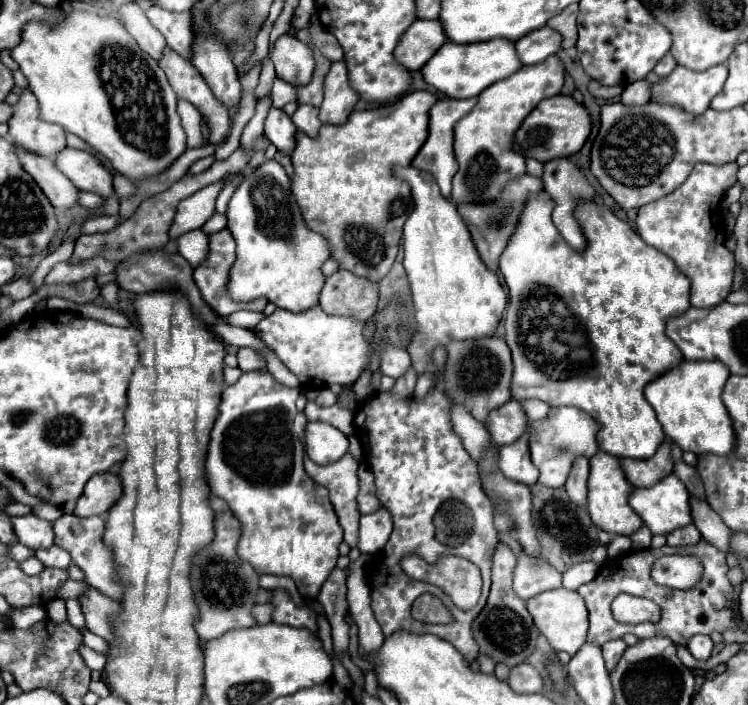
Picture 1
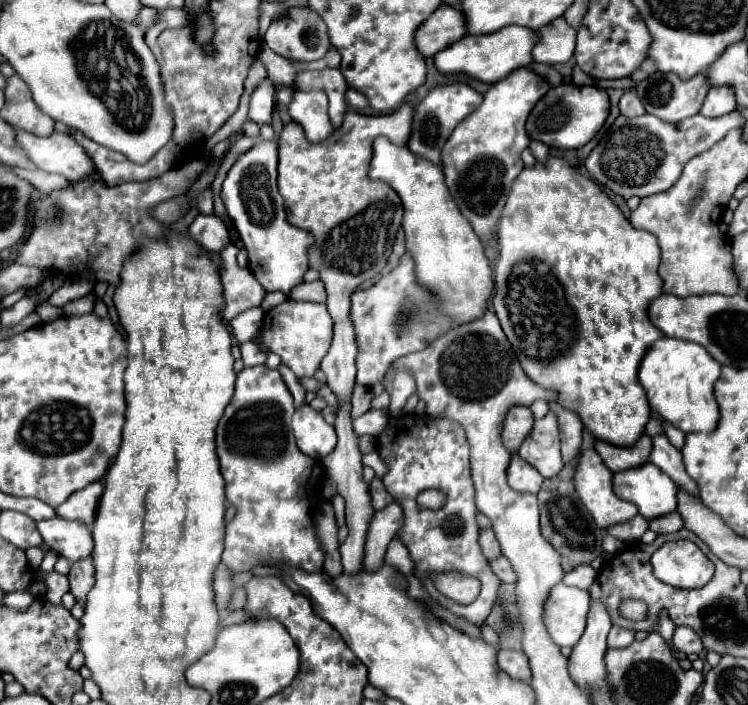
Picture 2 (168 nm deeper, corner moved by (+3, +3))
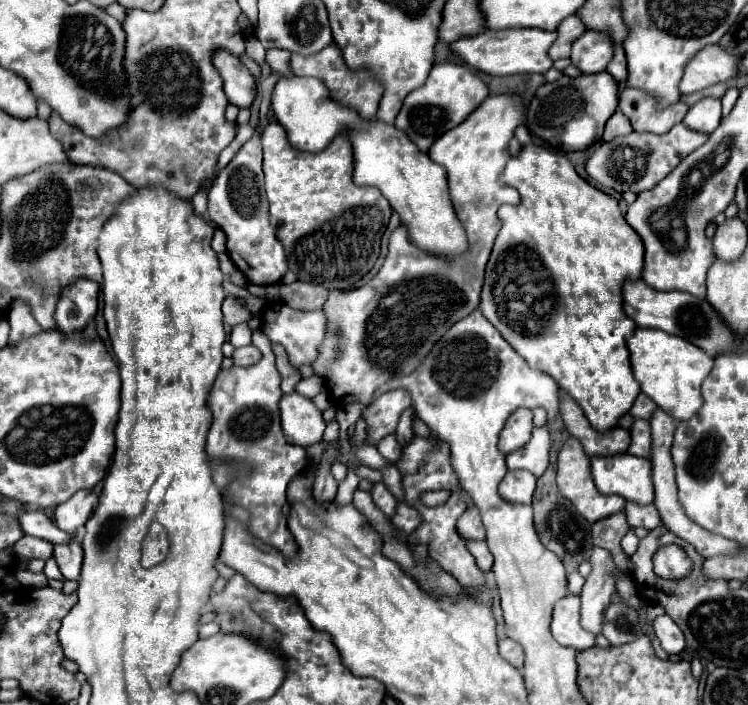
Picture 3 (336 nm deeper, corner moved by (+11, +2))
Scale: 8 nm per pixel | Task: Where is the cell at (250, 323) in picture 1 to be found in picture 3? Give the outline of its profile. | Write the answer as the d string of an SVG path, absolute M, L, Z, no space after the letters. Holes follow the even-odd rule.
M235 324L231 328L231 336L229 336L229 342L235 346L235 348L241 348L241 346L247 346L251 342L251 330L247 324Z

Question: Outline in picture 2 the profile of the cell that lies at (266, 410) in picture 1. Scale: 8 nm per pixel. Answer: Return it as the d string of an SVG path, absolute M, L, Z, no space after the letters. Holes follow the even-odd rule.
M267 365L245 367L237 373L235 393L217 427L217 455L221 461L221 475L227 483L227 503L237 507L237 515L227 523L223 565L231 571L251 571L257 565L291 563L305 571L321 571L323 551L313 527L313 505L309 501L311 489L319 489L321 463L303 455L293 439L291 415L293 397L285 387L279 371Z

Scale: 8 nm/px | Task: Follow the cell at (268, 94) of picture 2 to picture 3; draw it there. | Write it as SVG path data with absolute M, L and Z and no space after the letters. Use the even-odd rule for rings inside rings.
M217 52L215 66L223 78L227 100L237 108L249 108L255 100L255 78L243 62L229 52Z

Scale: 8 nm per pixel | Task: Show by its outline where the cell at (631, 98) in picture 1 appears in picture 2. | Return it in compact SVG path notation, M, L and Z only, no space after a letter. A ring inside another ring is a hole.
M629 91L629 93L625 93L625 95L621 97L619 109L621 109L621 115L625 115L625 117L629 117L629 119L645 113L645 109L643 109L643 105L641 105L641 101L639 101L639 97L637 97L635 91Z

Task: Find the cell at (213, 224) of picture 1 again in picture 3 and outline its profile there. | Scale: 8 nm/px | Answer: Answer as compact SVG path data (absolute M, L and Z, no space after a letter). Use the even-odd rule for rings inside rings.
M199 190L193 198L191 198L191 204L193 204L193 210L197 216L205 218L207 216L207 192Z

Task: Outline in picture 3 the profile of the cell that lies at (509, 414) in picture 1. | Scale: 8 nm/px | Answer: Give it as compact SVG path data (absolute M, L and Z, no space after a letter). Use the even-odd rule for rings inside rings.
M525 408L515 410L507 418L507 422L499 434L499 450L503 454L509 454L509 452L521 448L525 442L529 442L531 430L533 430L531 418L533 418L531 410L525 410Z

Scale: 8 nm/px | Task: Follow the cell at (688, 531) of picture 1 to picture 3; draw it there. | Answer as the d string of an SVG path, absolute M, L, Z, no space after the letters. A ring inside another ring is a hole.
M627 502L625 514L627 514L627 522L633 528L641 526L641 528L653 530L653 528L661 526L661 516L659 516L659 512L657 512L657 508L653 504L651 506L639 506L639 504Z

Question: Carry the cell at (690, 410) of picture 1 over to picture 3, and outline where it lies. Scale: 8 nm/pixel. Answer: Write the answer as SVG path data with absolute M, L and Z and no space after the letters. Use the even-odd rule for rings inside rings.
M637 328L633 338L627 340L627 346L631 352L633 376L639 382L643 394L647 394L663 412L671 414L677 422L685 422L699 414L703 406L701 384L713 368L711 356L705 356L701 348L689 344L685 338L647 328Z

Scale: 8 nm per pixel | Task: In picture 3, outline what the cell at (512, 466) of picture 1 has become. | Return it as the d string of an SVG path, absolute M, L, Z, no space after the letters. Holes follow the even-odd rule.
M509 470L499 484L499 494L509 502L529 504L535 492L537 478L529 470Z

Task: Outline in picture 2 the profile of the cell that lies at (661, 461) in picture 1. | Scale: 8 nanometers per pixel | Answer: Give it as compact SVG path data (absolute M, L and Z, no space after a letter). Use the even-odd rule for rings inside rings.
M641 435L635 445L629 447L615 447L605 441L595 441L595 451L601 455L603 463L613 471L625 471L629 467L639 467L647 463L647 457L651 453L651 437Z

